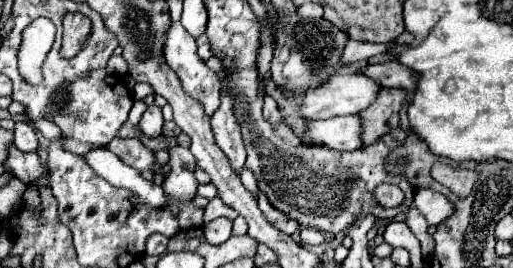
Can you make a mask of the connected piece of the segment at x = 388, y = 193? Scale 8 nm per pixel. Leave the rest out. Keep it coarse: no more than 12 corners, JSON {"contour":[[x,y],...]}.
{"contour":[[396,185],[376,187],[376,199],[384,207],[396,207],[404,195]]}

